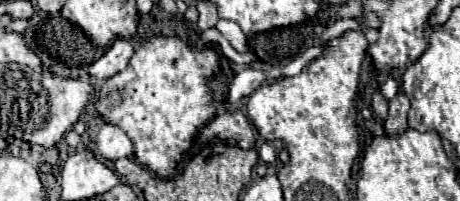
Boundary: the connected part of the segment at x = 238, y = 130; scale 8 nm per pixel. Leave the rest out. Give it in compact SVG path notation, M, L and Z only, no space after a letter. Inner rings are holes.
M226 111L222 115L216 115L214 121L206 125L206 131L210 131L210 135L214 137L236 141L236 145L242 149L254 147L254 135L252 135L250 121L240 111Z

